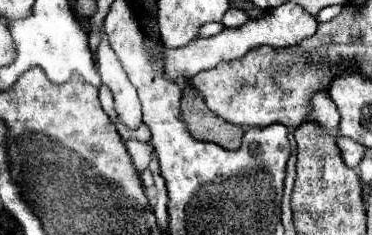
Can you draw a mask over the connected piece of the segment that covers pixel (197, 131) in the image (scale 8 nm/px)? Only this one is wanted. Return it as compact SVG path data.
M188 80L182 92L182 120L196 140L214 142L226 150L238 150L242 144L244 128L232 126L230 122L220 122L220 118L210 114L208 106L196 98L196 92L188 90Z

